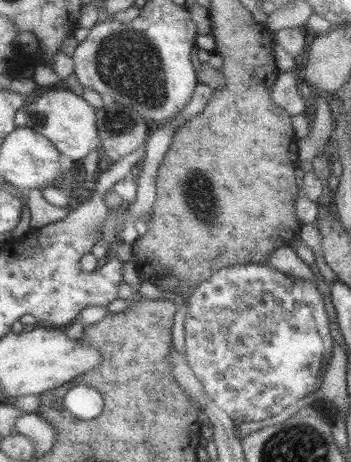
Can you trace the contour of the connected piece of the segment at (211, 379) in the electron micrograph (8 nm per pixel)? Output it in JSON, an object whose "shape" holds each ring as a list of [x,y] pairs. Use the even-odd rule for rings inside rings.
{"shape":[[[247,263],[220,268],[215,274],[211,274],[206,281],[195,285],[188,294],[189,298],[185,301],[184,320],[185,350],[183,352],[185,352],[185,360],[191,366],[197,380],[202,384],[205,394],[213,400],[220,410],[227,414],[235,426],[241,422],[262,421],[272,415],[277,415],[287,406],[291,406],[297,400],[307,396],[315,386],[315,379],[323,362],[324,348],[310,310],[305,304],[297,302],[291,296],[291,290],[295,287],[293,277],[282,274],[264,263]]]}

